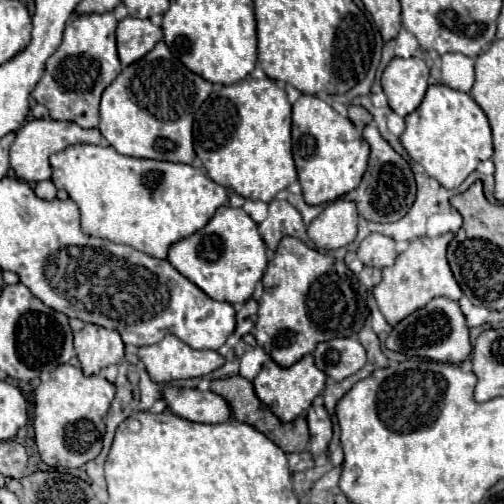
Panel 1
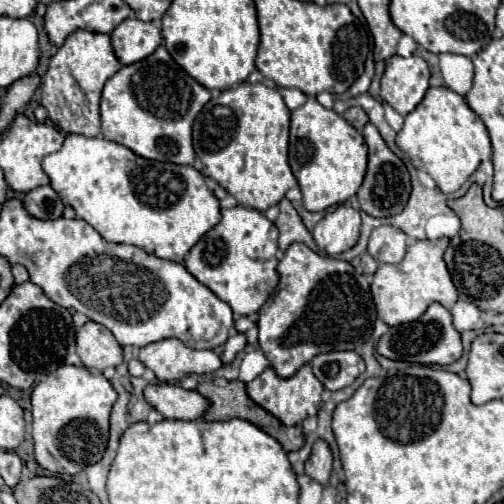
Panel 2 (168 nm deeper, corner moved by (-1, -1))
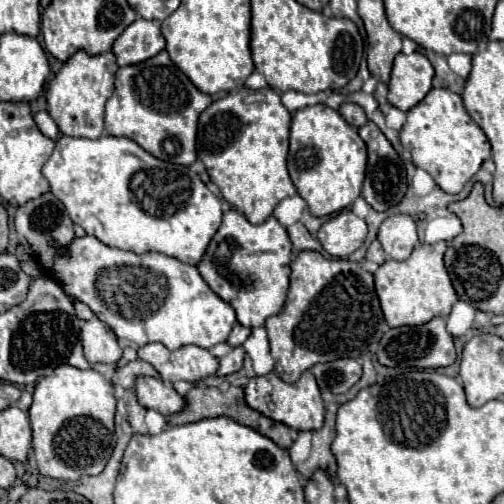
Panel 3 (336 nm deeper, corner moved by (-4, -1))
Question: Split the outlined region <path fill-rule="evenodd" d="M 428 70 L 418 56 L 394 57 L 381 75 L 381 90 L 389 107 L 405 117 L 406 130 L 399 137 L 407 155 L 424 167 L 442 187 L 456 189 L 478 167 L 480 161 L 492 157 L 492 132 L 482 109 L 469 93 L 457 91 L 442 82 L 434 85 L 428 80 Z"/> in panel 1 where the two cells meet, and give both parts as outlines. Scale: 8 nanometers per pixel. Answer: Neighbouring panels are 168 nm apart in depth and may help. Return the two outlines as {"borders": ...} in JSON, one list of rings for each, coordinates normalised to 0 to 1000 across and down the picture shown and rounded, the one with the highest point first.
{"borders":[[[[829,111],[782,113],[756,149],[756,179],[762,181],[772,212],[794,232],[819,224],[833,210],[855,165],[849,139]]],[[[855,163],[833,210],[806,228],[806,258],[792,280],[853,351],[885,375],[905,375],[952,319],[976,312],[976,262],[960,220],[931,185],[869,165]]]]}

